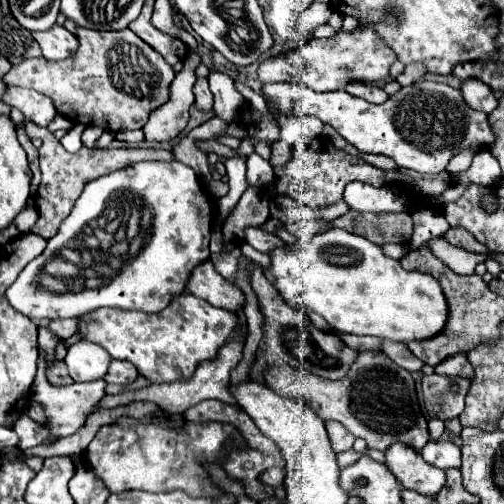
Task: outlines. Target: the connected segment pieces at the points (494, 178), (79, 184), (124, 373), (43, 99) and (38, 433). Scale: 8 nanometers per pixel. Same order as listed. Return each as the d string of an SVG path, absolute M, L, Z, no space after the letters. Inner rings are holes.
M484 149L478 151L470 169L460 173L460 177L452 175L454 183L478 183L478 185L496 185L502 179L500 175L500 165L496 161L496 157Z
M44 129L44 133L38 137L44 141L44 145L40 147L42 183L40 183L38 197L36 197L36 209L38 209L40 217L38 217L36 225L32 227L32 231L42 235L44 239L50 239L56 235L56 229L68 217L68 213L72 211L72 205L76 203L76 199L80 197L80 193L88 181L108 175L116 169L124 169L138 161L174 161L172 151L164 151L164 149L136 149L136 147L134 149L90 149L90 147L80 147L76 153L68 153L60 147L60 141L54 139L54 135L48 129Z
M112 359L110 369L108 369L104 381L106 381L106 383L114 383L114 385L128 385L128 383L132 383L136 377L138 377L138 369L136 369L132 363Z
M8 87L2 99L6 105L12 105L24 113L26 119L34 121L36 125L46 127L54 119L54 105L46 95L38 91L24 89L24 87Z
M28 415L20 417L20 421L16 421L16 427L14 427L16 435L18 435L18 449L20 451L26 451L34 445L40 445L46 441L46 433L44 433L44 427L36 421L32 421Z

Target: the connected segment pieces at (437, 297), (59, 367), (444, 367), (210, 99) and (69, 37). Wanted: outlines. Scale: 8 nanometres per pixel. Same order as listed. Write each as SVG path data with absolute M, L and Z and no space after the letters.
M328 229L326 233L314 235L310 241L298 239L294 245L278 247L270 251L270 267L268 271L276 279L276 289L286 303L292 307L304 305L310 311L322 315L330 327L342 333L354 335L376 335L382 339L392 339L400 343L408 343L412 339L422 341L428 339L446 325L448 305L438 281L430 275L418 271L404 271L398 259L386 257L382 249L370 243L364 237L348 233L344 229Z
M56 361L56 363L54 363L54 367L48 371L48 381L50 381L52 385L56 385L56 387L74 383L72 377L68 375L68 369L66 369L66 363L64 363L64 361Z
M456 353L448 359L444 359L440 365L436 365L436 373L440 375L462 375L472 377L472 365L468 363L468 357L464 353Z
M200 77L194 85L194 95L196 95L196 107L204 113L212 113L214 115L214 95L212 91L208 89L208 79L206 77Z
M54 25L50 31L38 31L34 33L34 39L42 47L42 55L50 61L62 61L76 53L78 39L68 29Z

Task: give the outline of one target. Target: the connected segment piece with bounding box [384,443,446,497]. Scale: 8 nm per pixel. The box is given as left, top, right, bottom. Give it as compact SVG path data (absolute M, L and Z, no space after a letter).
M404 443L390 445L384 451L384 455L386 455L386 467L406 489L412 489L430 497L430 495L436 495L446 483L444 471L428 465L418 451L414 451Z

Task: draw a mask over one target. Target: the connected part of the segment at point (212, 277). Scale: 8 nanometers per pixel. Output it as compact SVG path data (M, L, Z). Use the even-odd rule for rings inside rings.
M208 259L192 269L186 289L192 295L226 311L236 311L242 305L240 289L232 289L232 285L228 285L228 281L224 281L224 277L216 273L214 265Z

